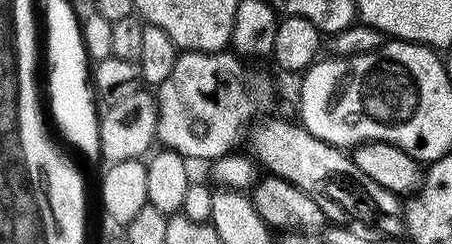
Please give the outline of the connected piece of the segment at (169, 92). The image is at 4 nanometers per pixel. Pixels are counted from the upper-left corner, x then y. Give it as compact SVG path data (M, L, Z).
M190 50L181 53L177 57L174 64L174 72L170 72L170 76L166 76L166 80L155 91L154 97L156 99L156 111L158 112L158 124L156 125L156 136L161 147L169 150L177 150L183 158L195 160L195 158L205 158L211 160L213 158L221 158L223 154L231 154L237 149L236 146L240 141L245 141L246 135L249 133L250 127L257 120L263 119L269 113L268 110L272 106L272 101L276 98L276 82L264 70L259 70L259 65L249 64L245 59L241 58L235 52L217 52L215 54L207 54L201 50Z

